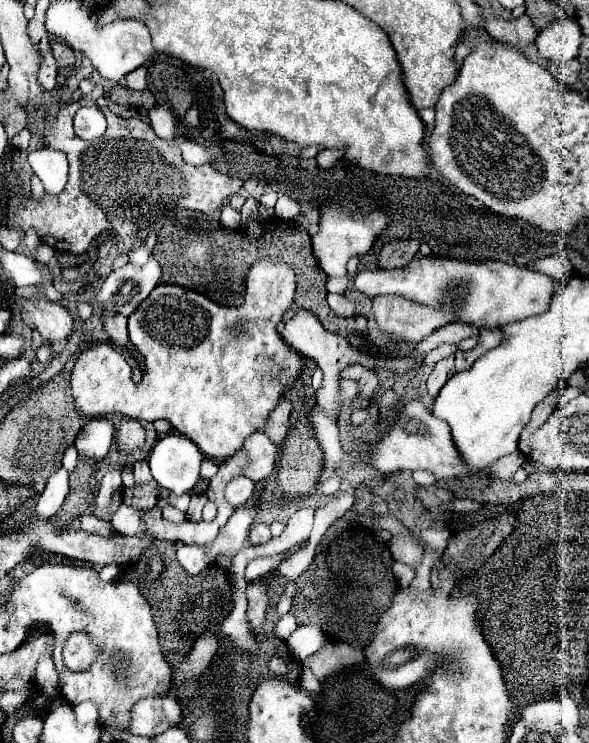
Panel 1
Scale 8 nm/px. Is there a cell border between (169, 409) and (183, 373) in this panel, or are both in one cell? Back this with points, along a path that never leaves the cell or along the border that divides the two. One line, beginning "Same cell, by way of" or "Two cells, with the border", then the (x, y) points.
Same cell, by way of (180, 394)

